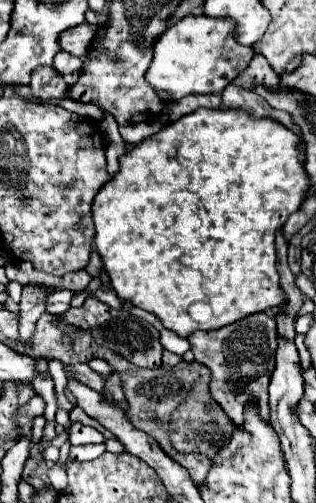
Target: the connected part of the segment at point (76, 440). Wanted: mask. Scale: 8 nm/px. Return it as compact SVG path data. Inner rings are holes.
M79 422L71 424L71 428L67 430L69 432L69 440L73 446L79 446L79 444L99 444L99 442L105 442L105 436L91 428L91 426L83 426Z

